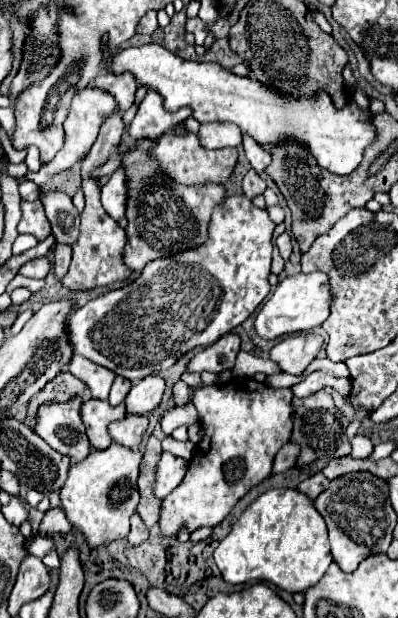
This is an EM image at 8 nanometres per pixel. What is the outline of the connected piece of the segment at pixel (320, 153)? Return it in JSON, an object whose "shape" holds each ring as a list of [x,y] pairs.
{"shape":[[[146,44],[140,48],[126,48],[116,56],[110,56],[112,72],[132,72],[136,80],[148,88],[158,90],[164,96],[164,108],[170,112],[182,106],[192,108],[192,116],[204,122],[234,122],[242,132],[248,132],[262,146],[272,146],[284,140],[298,140],[310,148],[318,158],[318,164],[332,174],[350,174],[358,168],[362,152],[374,142],[374,126],[370,124],[372,112],[362,112],[354,100],[342,110],[336,110],[326,92],[316,92],[314,98],[292,100],[280,96],[276,90],[236,76],[218,64],[198,64],[182,60],[158,44]]]}

